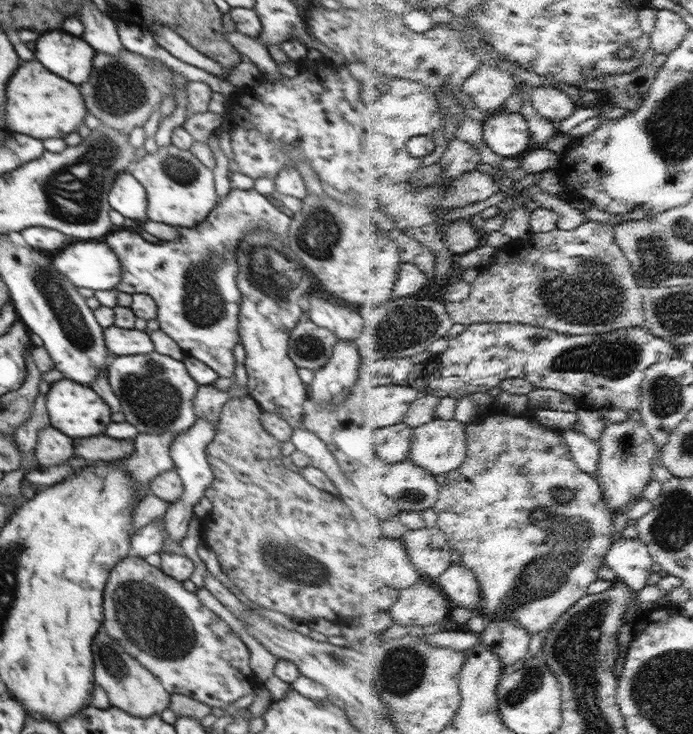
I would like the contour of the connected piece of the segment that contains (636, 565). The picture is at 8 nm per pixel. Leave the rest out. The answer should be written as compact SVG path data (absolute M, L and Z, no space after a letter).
M640 536L618 540L607 556L607 565L617 573L617 579L632 586L632 594L638 597L648 586L654 562L651 548Z

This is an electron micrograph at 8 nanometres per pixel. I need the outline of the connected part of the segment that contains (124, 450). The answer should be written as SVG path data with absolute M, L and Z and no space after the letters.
M106 435L73 440L73 454L87 462L116 461L134 453L134 439L115 440Z

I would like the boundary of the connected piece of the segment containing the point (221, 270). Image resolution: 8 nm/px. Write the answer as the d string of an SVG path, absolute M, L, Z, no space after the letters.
M232 187L226 198L218 201L209 215L194 228L176 227L180 231L178 240L159 240L158 243L150 243L136 232L116 232L106 236L104 242L116 253L122 267L120 284L116 289L131 295L138 293L151 296L158 308L157 320L161 325L159 329L175 340L188 356L197 358L212 368L218 377L233 378L236 365L234 346L240 342L238 323L242 303L242 296L236 284L236 275L239 271L236 258L238 245L244 240L244 235L248 235L248 231L252 231L254 227L268 229L276 233L282 241L288 242L290 221L290 217L270 203L260 192Z

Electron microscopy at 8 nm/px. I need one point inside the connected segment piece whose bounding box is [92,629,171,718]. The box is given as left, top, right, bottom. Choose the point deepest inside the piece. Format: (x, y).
(129, 686)

